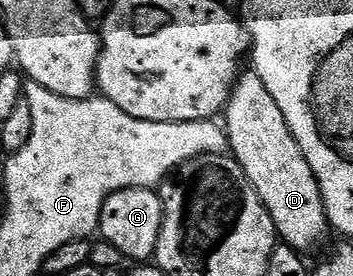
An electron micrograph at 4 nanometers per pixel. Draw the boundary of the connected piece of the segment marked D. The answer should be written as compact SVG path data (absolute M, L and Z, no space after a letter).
M255 70L241 71L236 86L232 90L232 97L228 99L226 117L228 116L228 144L231 155L236 157L242 166L246 178L254 186L258 198L266 206L270 218L274 218L277 237L283 243L289 244L301 254L308 254L315 244L320 244L330 233L328 215L324 209L324 199L320 193L318 182L314 178L314 170L310 170L310 162L302 154L286 118L282 118L282 110L278 110L278 102L270 98L270 90L262 82L262 78Z

